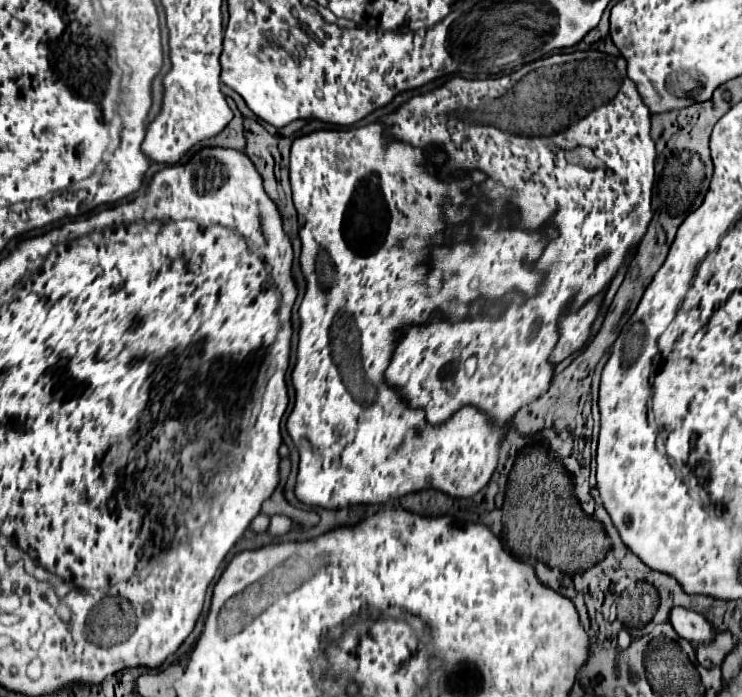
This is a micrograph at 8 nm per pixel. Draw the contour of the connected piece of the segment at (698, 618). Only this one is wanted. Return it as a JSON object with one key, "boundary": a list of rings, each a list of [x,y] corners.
{"boundary":[[[673,606],[671,614],[669,614],[669,622],[673,624],[675,632],[693,642],[693,644],[707,644],[713,638],[713,630],[711,624],[705,620],[705,616],[689,610],[689,608],[681,608],[681,606]]]}

